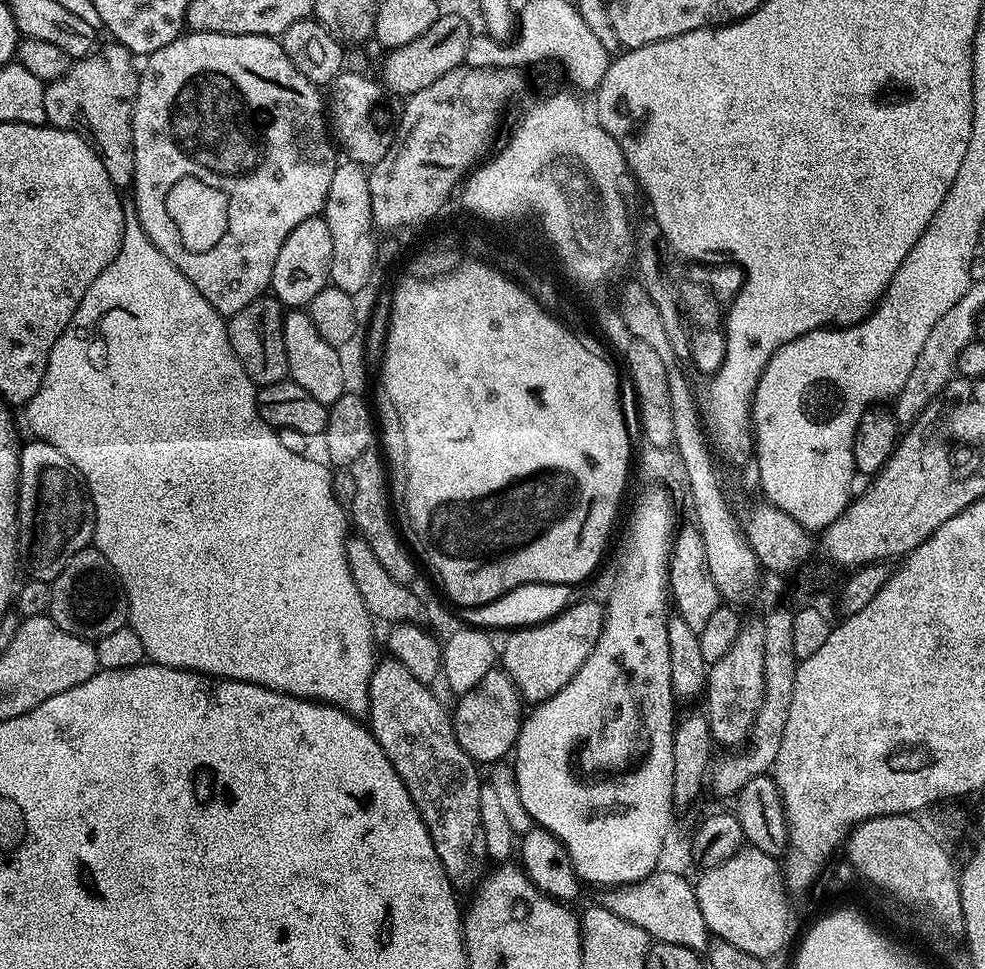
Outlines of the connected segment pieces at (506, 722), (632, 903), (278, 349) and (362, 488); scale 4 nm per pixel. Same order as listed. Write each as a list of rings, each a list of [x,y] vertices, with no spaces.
[[[499,667],[492,668],[478,686],[459,697],[456,709],[451,709],[452,729],[458,738],[458,746],[466,750],[471,760],[477,765],[492,764],[504,755],[511,753],[516,747],[516,739],[520,733],[522,723],[522,697],[516,684],[507,672]]]
[[[657,870],[633,884],[608,886],[601,892],[604,893],[598,900],[599,907],[610,910],[610,914],[618,914],[618,918],[626,918],[626,922],[634,922],[634,926],[642,926],[642,930],[646,930],[653,941],[674,942],[678,946],[693,948],[698,953],[703,953],[707,949],[710,933],[702,918],[702,910],[698,910],[698,898],[691,879],[688,881],[676,872]]]
[[[265,294],[250,302],[250,306],[238,310],[238,314],[227,317],[230,346],[242,362],[248,377],[257,386],[279,384],[288,376],[286,342],[282,338],[285,315],[284,305],[275,296]]]
[[[375,447],[367,448],[350,465],[352,472],[352,508],[350,504],[350,520],[359,535],[374,550],[378,562],[394,578],[394,582],[411,585],[416,576],[416,564],[408,557],[406,549],[400,545],[400,536],[392,525],[392,516],[388,513],[388,480],[384,477],[384,464],[376,453]]]

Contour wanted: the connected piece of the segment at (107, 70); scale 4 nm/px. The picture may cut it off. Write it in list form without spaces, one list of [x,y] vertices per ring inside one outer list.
[[[115,42],[101,50],[97,56],[85,54],[73,63],[71,68],[62,74],[62,78],[49,80],[44,85],[44,105],[46,106],[45,121],[54,128],[71,128],[87,132],[96,150],[104,158],[106,174],[110,174],[110,182],[114,182],[117,189],[129,187],[124,180],[126,174],[134,174],[134,134],[132,133],[132,111],[138,94],[138,64],[132,51],[126,46]]]

